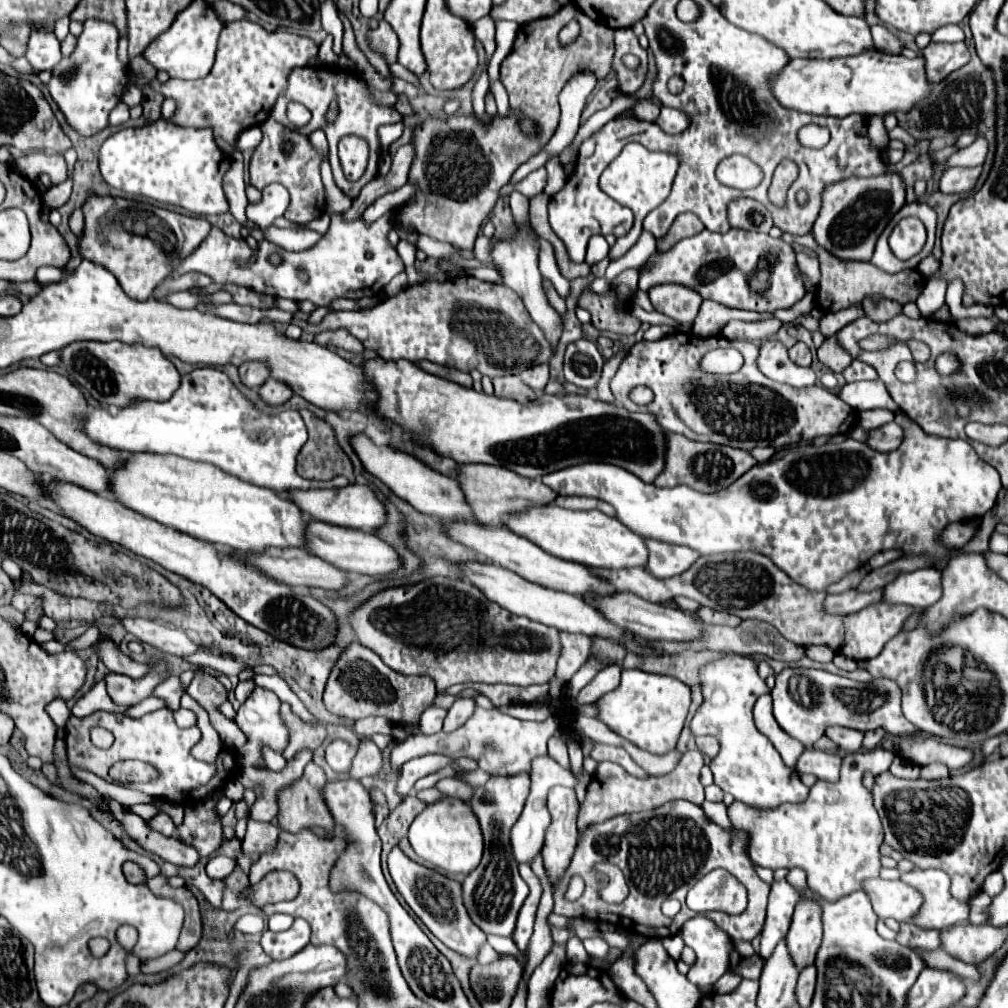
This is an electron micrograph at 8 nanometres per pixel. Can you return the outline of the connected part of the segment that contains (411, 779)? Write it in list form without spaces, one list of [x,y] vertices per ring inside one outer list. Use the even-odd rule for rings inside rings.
[[[424,755],[424,757],[416,757],[416,759],[410,759],[404,767],[402,767],[402,773],[396,781],[396,793],[400,797],[406,797],[414,783],[430,773],[436,773],[440,771],[442,767],[450,765],[452,759],[444,759],[444,755]]]

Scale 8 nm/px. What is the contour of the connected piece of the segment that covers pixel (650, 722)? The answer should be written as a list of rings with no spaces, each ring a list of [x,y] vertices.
[[[622,669],[620,685],[598,701],[600,719],[618,735],[640,749],[664,755],[676,747],[690,707],[690,687],[666,675],[652,675],[640,669]]]

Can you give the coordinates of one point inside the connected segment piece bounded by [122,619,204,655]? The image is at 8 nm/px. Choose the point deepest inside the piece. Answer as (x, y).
(174, 641)

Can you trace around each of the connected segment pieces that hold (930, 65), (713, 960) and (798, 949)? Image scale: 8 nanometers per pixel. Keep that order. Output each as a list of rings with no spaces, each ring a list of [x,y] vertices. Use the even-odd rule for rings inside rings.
[[[930,43],[922,55],[926,57],[926,75],[930,83],[942,83],[952,71],[970,63],[970,51],[960,43]]]
[[[696,915],[682,925],[680,937],[696,953],[696,961],[686,977],[698,987],[712,987],[730,969],[730,935],[712,919]]]
[[[798,903],[790,931],[786,935],[786,947],[798,971],[814,965],[818,947],[822,941],[822,921],[816,903]]]

